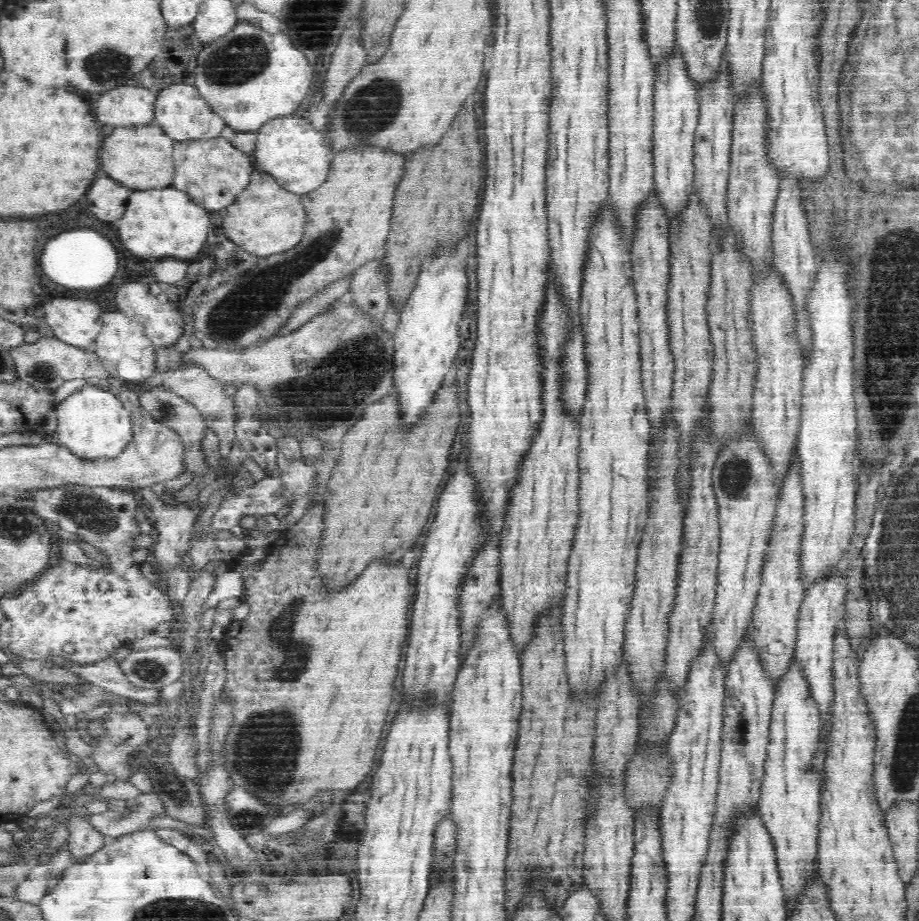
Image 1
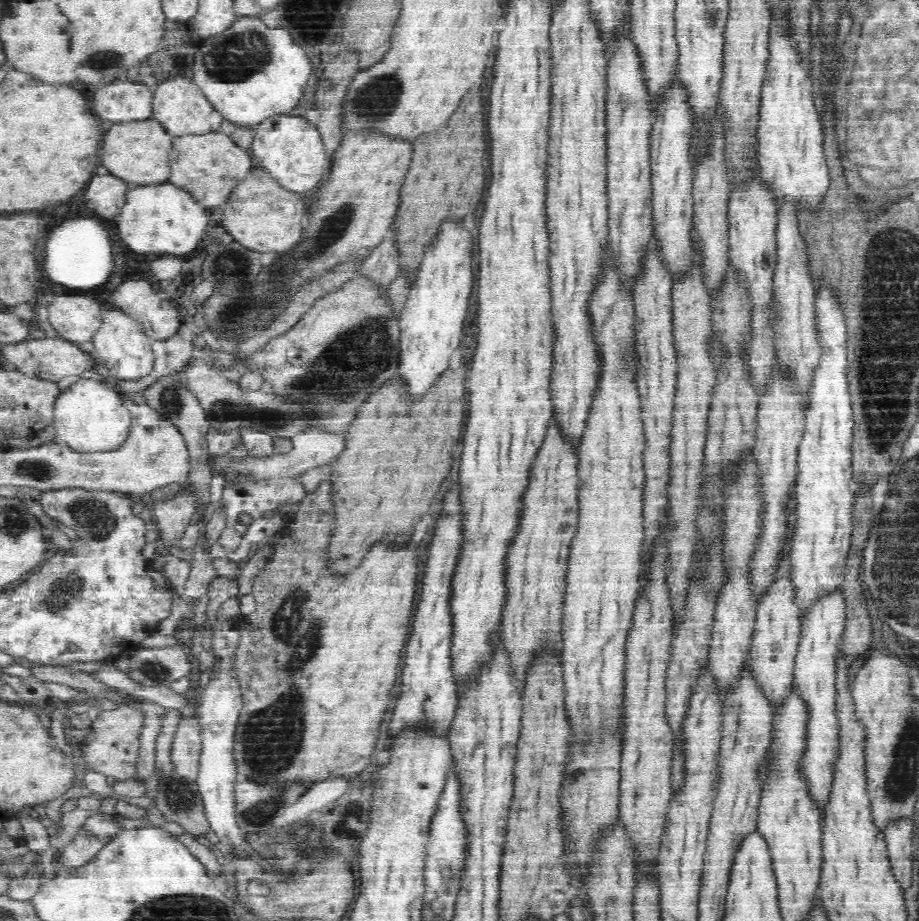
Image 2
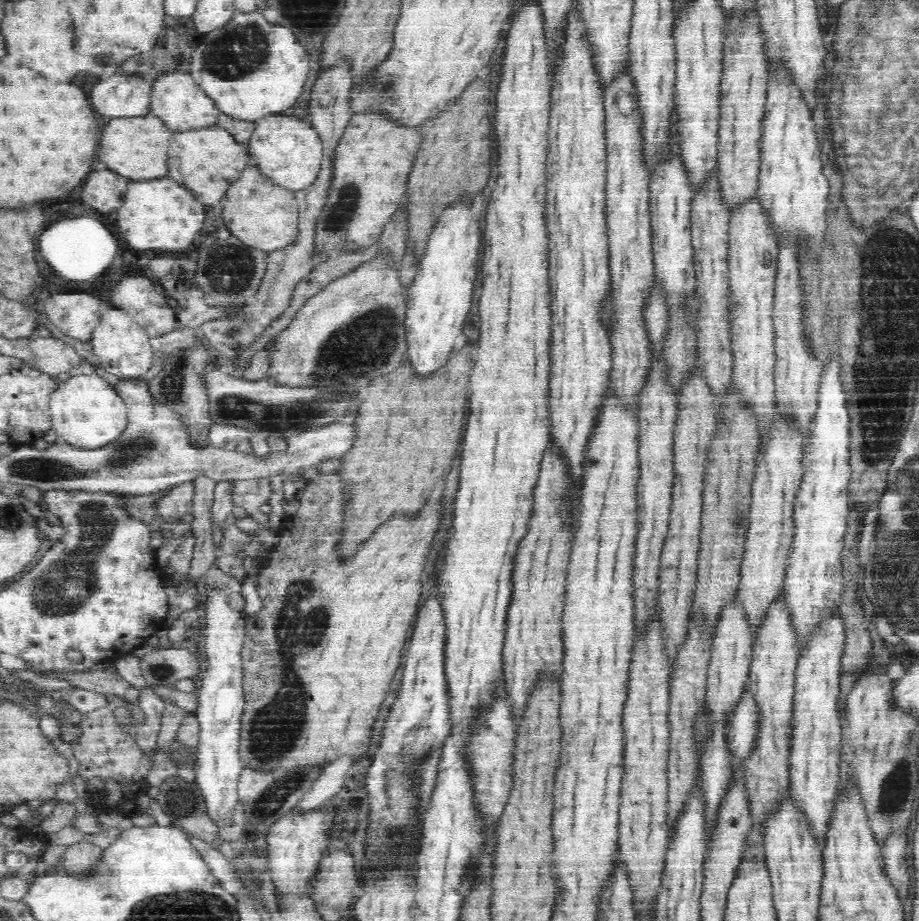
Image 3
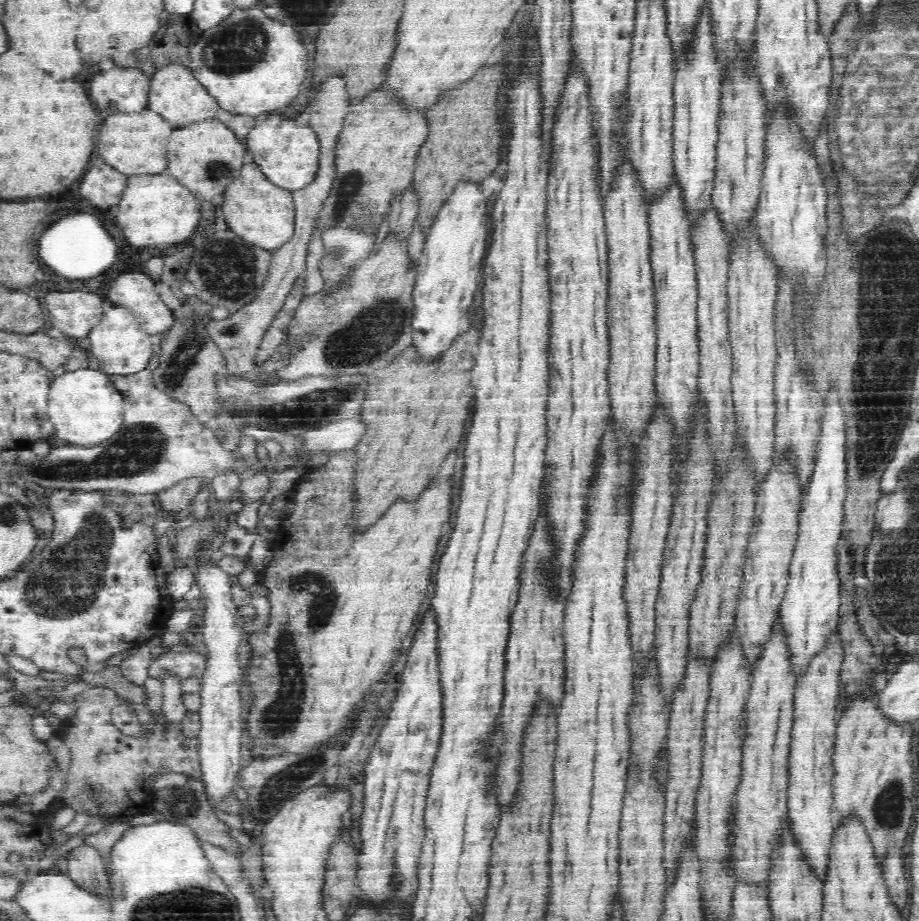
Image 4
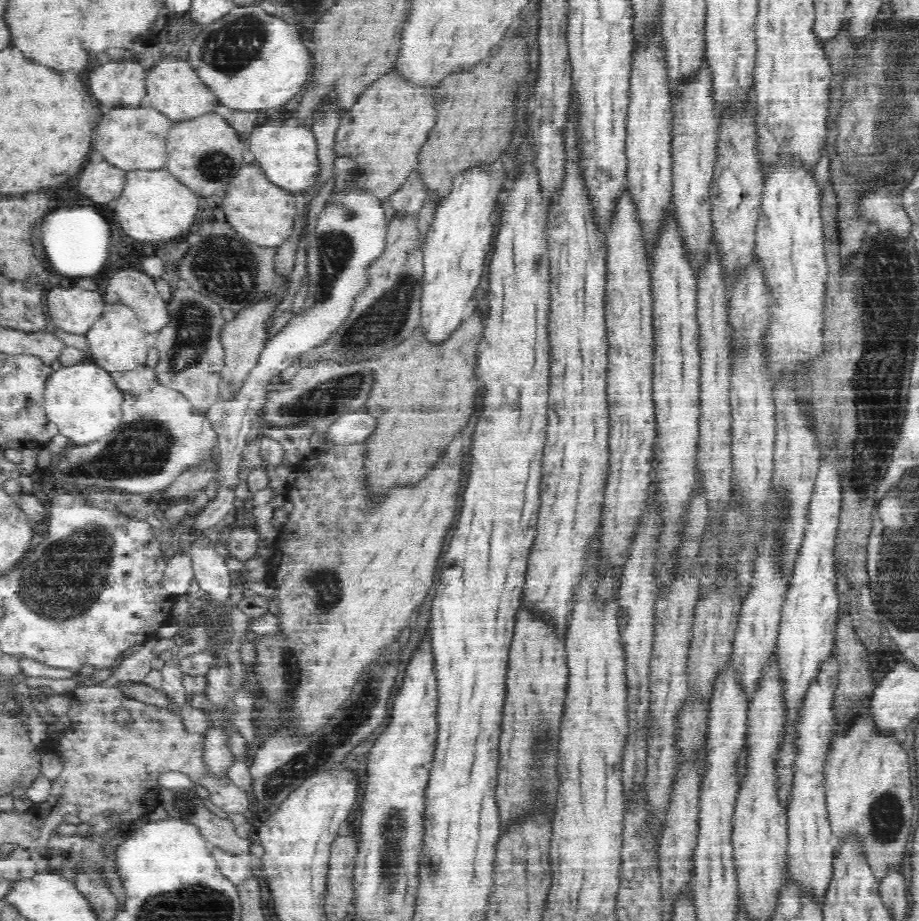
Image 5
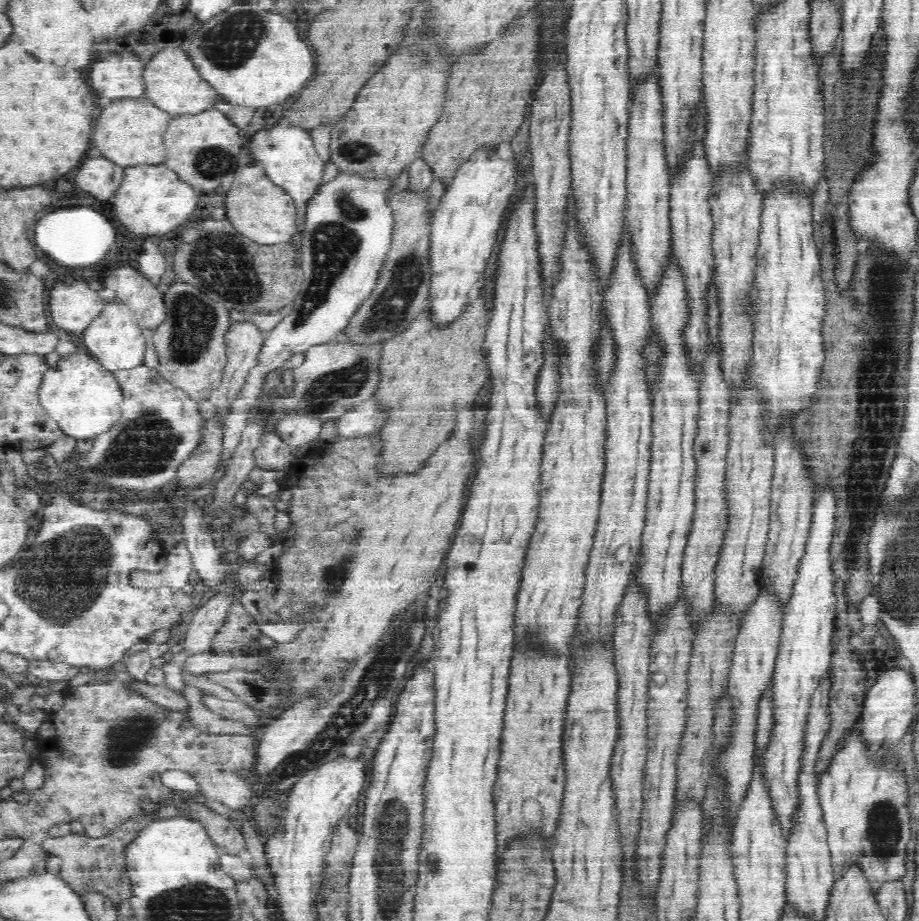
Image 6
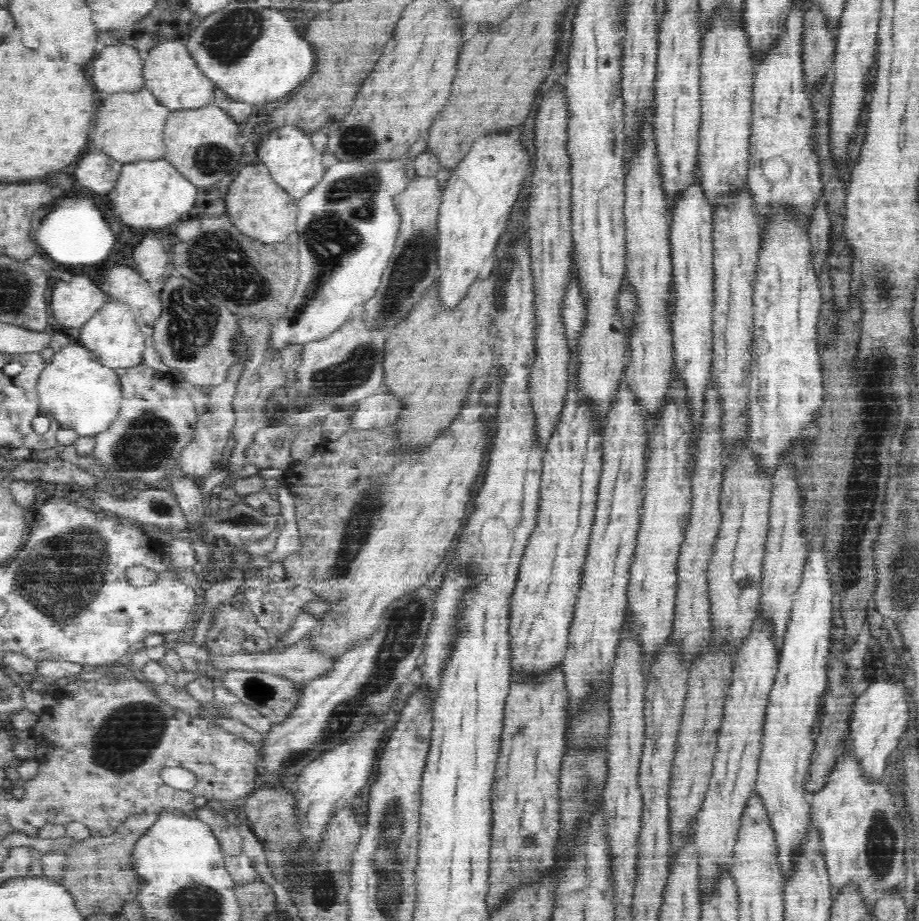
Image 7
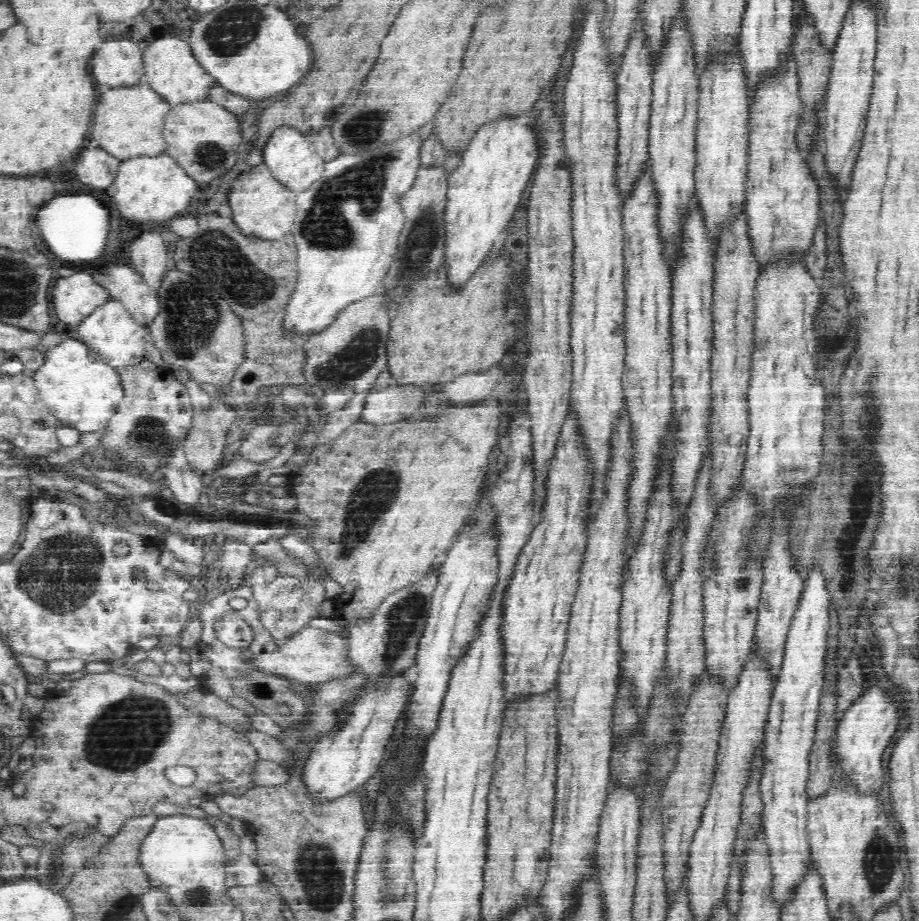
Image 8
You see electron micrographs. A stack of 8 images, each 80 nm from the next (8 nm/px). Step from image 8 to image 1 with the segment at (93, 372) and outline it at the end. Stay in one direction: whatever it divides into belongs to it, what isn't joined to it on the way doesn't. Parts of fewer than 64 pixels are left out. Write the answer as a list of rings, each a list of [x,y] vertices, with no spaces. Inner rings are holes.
[[[84,384],[70,396],[56,404],[56,442],[67,446],[84,458],[116,456],[132,438],[131,412],[126,410],[119,396],[97,385]]]

